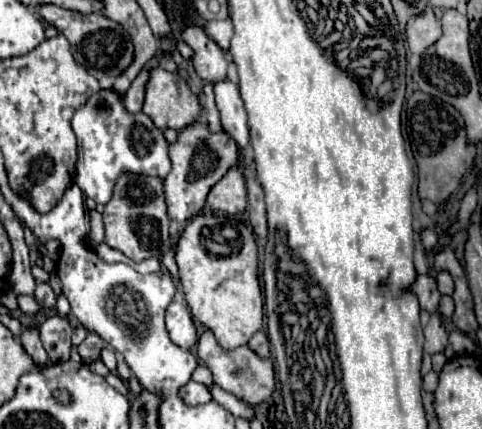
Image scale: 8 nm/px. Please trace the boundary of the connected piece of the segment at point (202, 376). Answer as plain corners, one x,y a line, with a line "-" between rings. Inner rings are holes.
199,363
199,365
197,365
197,369
193,371
193,379
195,379
197,383
203,383
203,385
211,385
211,383
213,383
211,371
209,371
203,363

